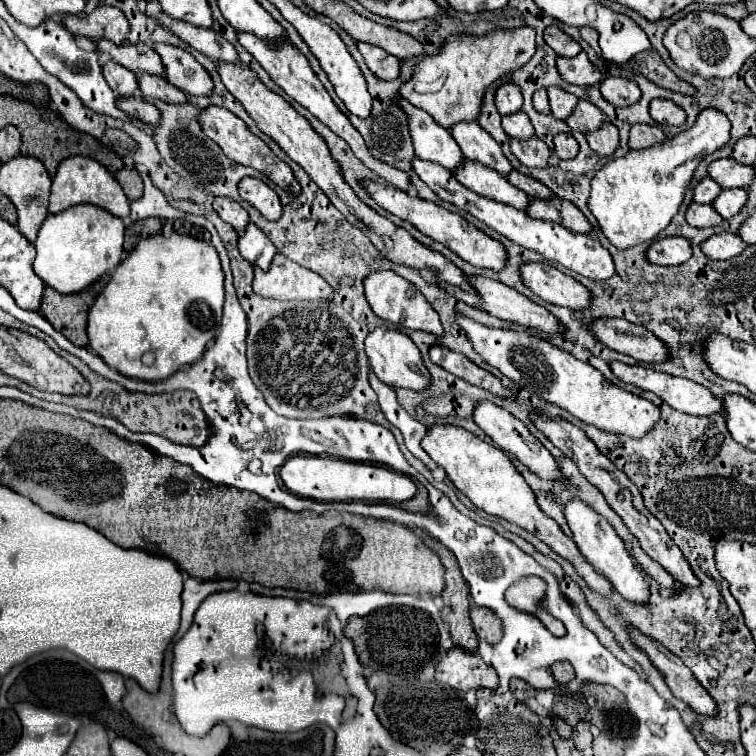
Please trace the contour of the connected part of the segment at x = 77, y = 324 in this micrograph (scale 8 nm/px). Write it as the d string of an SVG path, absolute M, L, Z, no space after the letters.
M104 279L84 289L84 293L74 293L74 295L60 295L52 287L46 287L40 311L52 323L52 327L60 331L68 341L72 341L74 345L86 347L88 311L96 301L98 293L102 291L102 287L104 287Z

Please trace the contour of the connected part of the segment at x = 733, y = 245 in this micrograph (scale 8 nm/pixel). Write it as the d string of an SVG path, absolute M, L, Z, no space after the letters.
M718 233L700 243L700 249L708 259L722 261L740 255L746 249L746 243L734 233Z

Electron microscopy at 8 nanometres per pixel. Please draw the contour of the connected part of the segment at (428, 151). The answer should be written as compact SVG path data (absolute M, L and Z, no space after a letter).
M400 99L400 107L404 107L404 113L408 115L408 129L412 135L412 145L416 157L432 163L440 163L448 171L454 171L460 161L464 159L460 153L460 147L448 133L448 129L440 127L426 111L420 111L406 99Z

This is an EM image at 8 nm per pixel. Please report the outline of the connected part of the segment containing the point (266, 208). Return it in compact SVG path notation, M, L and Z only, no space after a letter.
M244 177L238 183L238 189L240 189L240 197L244 201L248 201L252 207L256 207L266 219L270 219L270 221L280 219L280 215L282 215L280 199L262 179Z

